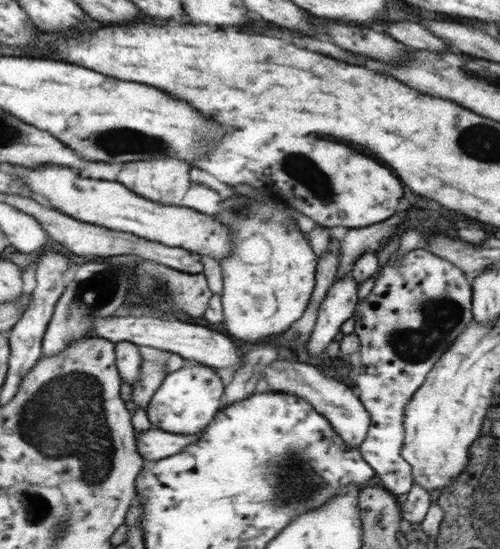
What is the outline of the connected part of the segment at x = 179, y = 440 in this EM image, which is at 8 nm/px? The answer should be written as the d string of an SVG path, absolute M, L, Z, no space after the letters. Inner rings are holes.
M156 428L136 433L135 440L138 455L144 461L154 462L178 454L184 450L184 445L192 445L200 440L203 431L194 435L174 435Z

